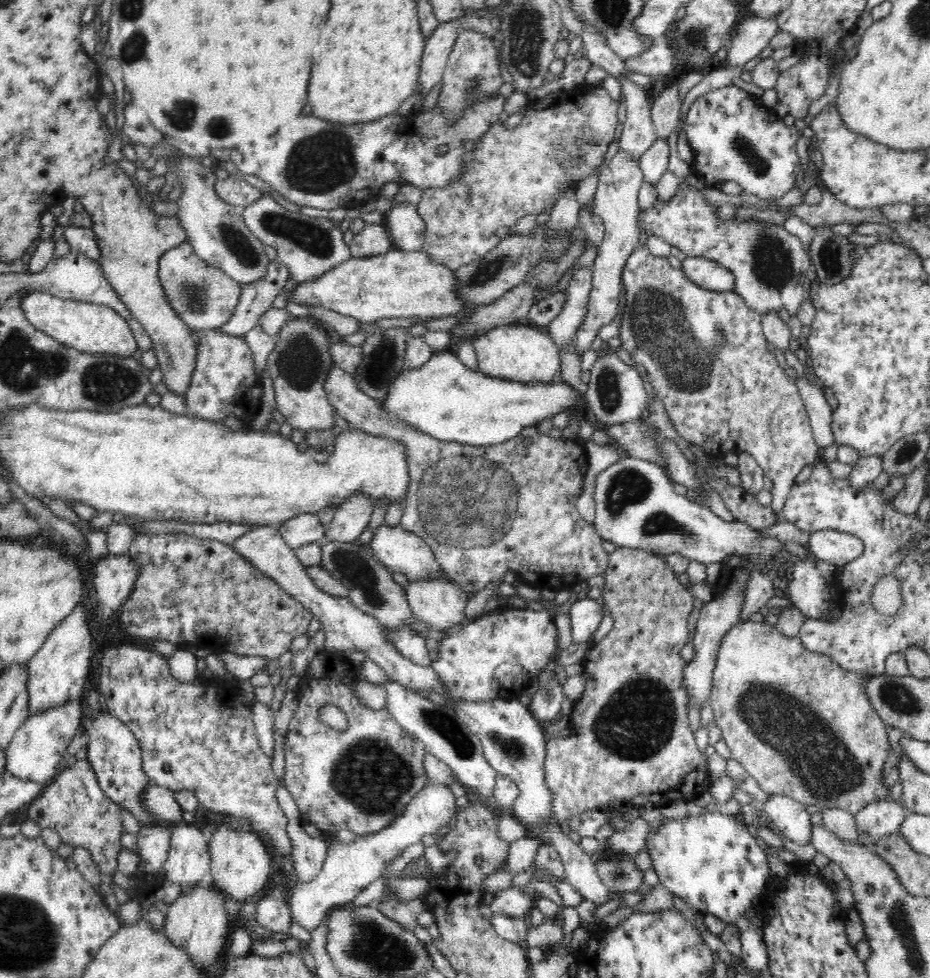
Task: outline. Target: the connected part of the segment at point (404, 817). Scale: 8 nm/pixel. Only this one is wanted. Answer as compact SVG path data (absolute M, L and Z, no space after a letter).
M430 783L413 796L398 818L376 834L357 836L354 842L348 844L325 839L328 842L328 854L320 872L310 882L298 881L292 888L292 896L287 903L293 920L311 932L324 921L330 908L351 904L362 888L383 876L388 862L400 857L409 846L420 843L425 835L435 835L442 825L448 824L461 803L449 786Z

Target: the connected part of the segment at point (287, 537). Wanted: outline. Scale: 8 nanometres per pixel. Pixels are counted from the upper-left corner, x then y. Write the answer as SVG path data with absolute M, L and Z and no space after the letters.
M304 513L278 526L283 539L290 548L298 548L305 544L323 542L325 526L320 523L316 513Z

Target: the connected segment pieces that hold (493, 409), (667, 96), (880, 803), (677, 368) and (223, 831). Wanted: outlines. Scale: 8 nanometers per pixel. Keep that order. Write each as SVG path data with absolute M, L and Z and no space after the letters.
M447 352L435 354L421 368L404 369L379 405L382 410L441 441L482 446L502 444L518 436L528 426L536 427L546 418L560 412L582 412L587 408L585 397L570 383L516 382L494 378L468 369Z
M673 80L662 93L652 102L650 114L656 134L662 139L668 139L670 132L676 129L678 113L682 106L679 95L679 83Z
M876 800L853 815L858 841L861 845L874 845L883 837L896 835L907 810L899 801Z
M640 245L635 252L628 258L623 269L621 281L626 287L626 306L623 311L623 316L620 326L619 337L622 341L622 348L628 350L632 359L642 365L648 373L649 381L651 382L657 397L662 400L665 410L669 414L669 418L677 432L690 445L702 448L704 452L712 458L723 458L728 454L739 454L747 452L755 458L755 461L763 470L763 476L772 480L773 488L771 508L778 515L778 522L784 520L782 512L787 496L791 488L796 483L794 479L804 466L814 464L818 461L818 445L815 443L813 432L811 429L810 417L808 416L805 404L803 403L799 388L795 385L795 380L786 374L786 370L778 364L773 350L768 349L768 342L763 328L761 327L762 314L752 310L746 306L744 300L733 292L712 292L706 291L704 288L694 284L692 280L688 280L682 270L672 268L667 258L656 257L650 254L645 245Z
M223 824L216 828L212 840L209 841L209 854L211 868L208 879L218 887L225 896L232 896L234 900L245 901L254 896L258 890L263 889L270 878L272 860L268 848L253 829L243 830Z

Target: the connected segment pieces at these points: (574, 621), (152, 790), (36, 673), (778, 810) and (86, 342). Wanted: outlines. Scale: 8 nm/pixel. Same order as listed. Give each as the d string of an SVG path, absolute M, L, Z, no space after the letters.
M586 597L576 599L569 604L569 608L572 642L591 644L591 636L598 630L600 621L606 614L603 603Z
M152 785L141 792L141 804L149 814L161 820L171 820L176 824L185 824L182 818L184 810L177 804L174 792Z
M77 604L73 611L50 631L44 644L26 663L30 716L81 698L86 688L86 680L90 676L90 666L94 656L92 642L94 640L88 625L88 610L84 604Z
M772 794L763 808L784 837L800 846L811 844L812 822L804 803L784 794Z
M33 291L26 292L20 300L20 307L28 322L36 329L80 352L132 357L138 350L138 343L128 321L104 305L62 299L43 291Z

